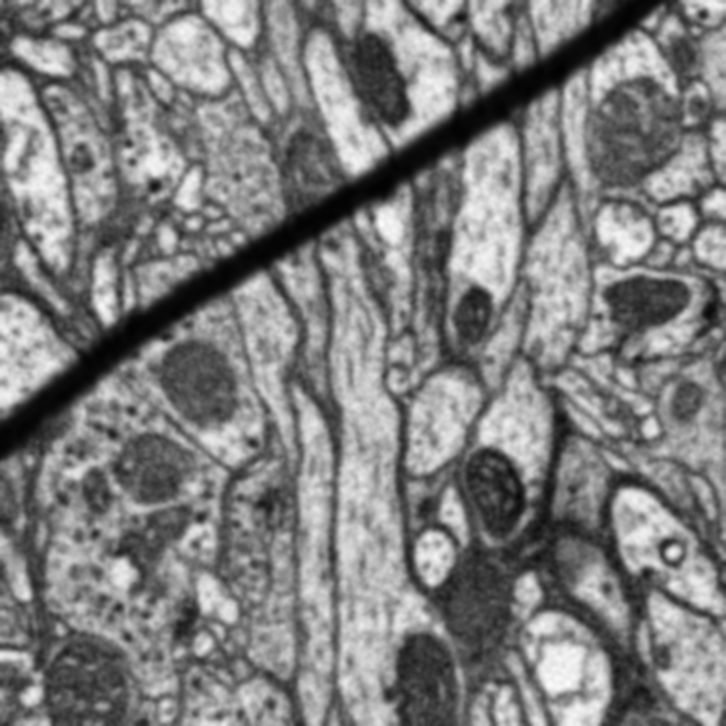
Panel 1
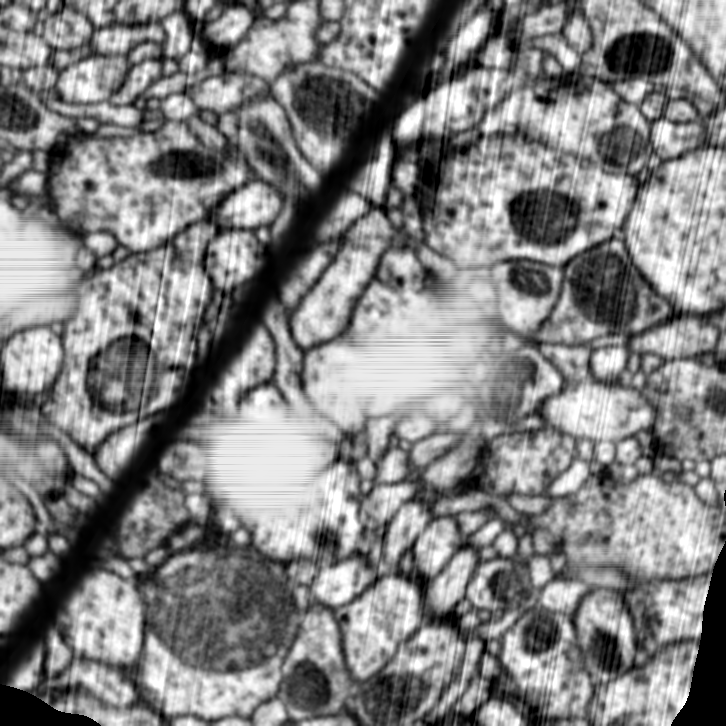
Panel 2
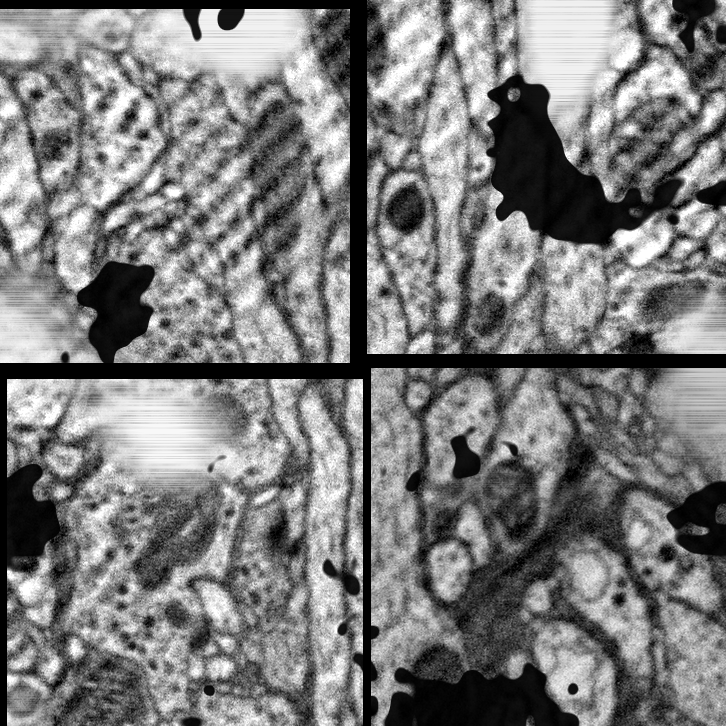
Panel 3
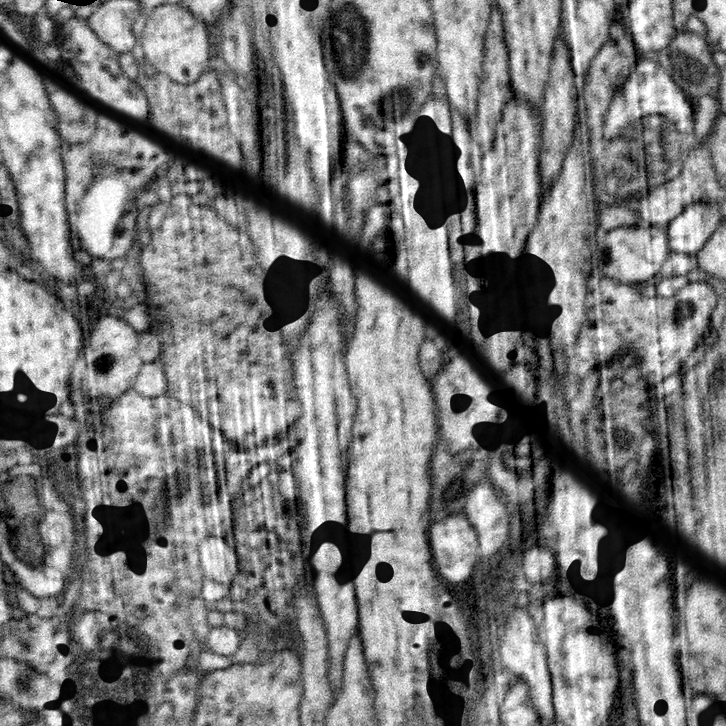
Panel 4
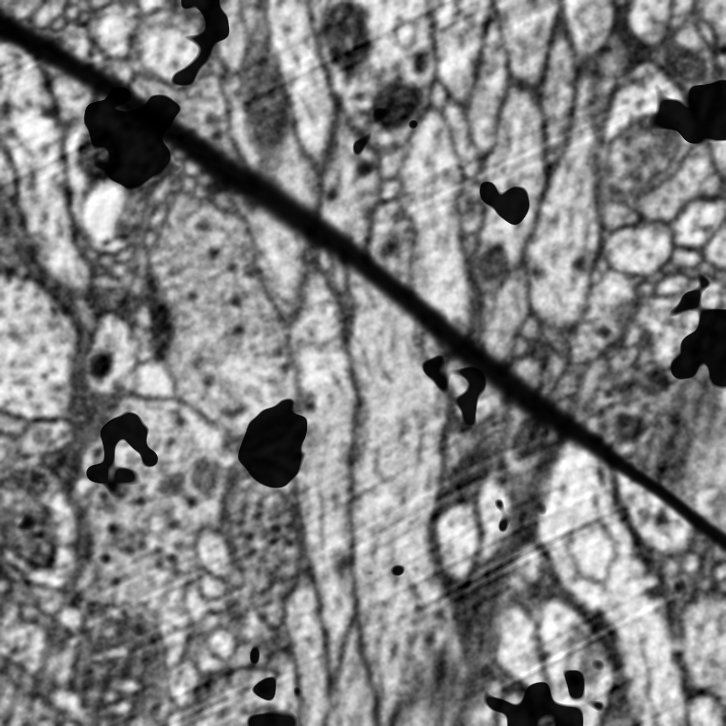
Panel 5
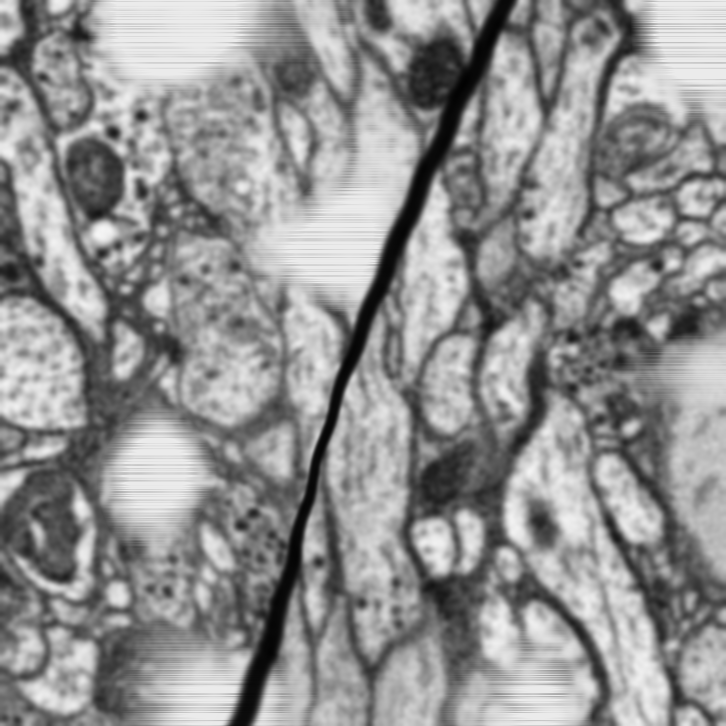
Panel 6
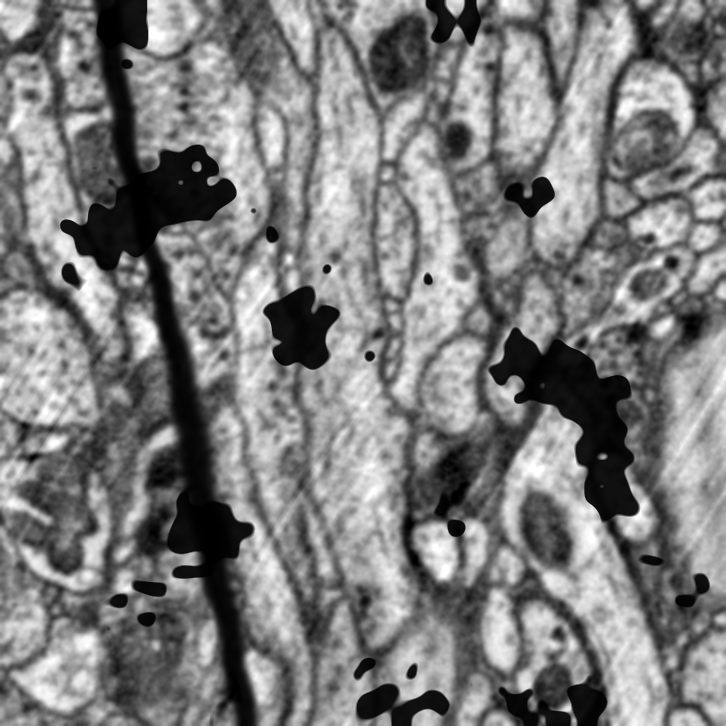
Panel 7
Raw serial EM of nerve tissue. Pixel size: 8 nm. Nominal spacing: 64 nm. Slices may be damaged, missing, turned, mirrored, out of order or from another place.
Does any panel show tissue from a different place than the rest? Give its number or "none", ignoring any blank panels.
2

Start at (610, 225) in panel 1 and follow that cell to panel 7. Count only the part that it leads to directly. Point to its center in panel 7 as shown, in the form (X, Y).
(661, 225)

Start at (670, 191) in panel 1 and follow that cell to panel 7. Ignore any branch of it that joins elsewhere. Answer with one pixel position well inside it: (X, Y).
(702, 158)

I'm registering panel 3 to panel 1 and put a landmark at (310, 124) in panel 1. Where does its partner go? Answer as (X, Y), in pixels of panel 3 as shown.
(280, 107)

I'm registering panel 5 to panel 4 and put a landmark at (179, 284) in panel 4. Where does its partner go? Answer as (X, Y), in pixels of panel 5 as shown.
(179, 282)

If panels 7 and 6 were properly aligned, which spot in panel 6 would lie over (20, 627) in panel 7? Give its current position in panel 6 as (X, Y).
(19, 635)

